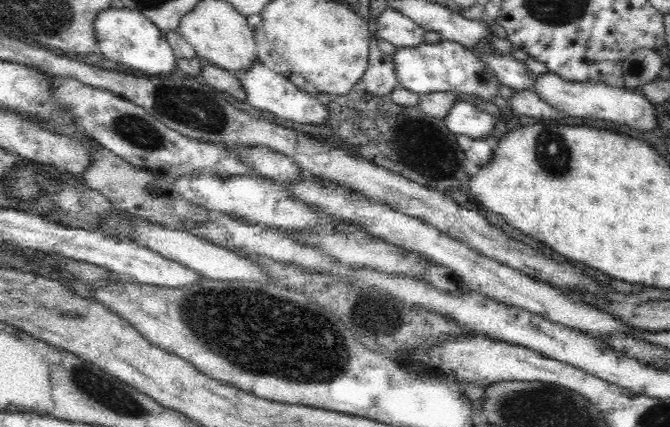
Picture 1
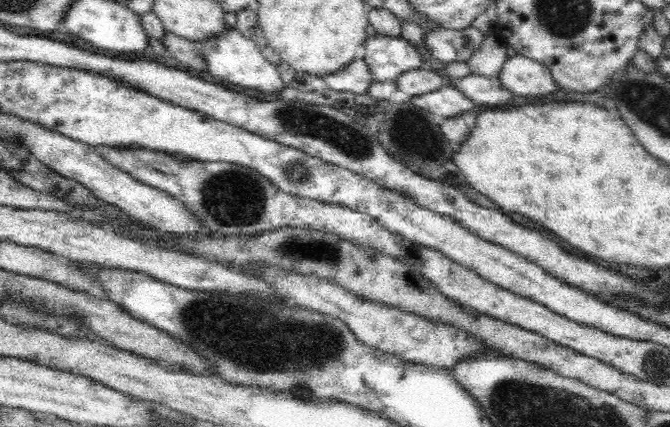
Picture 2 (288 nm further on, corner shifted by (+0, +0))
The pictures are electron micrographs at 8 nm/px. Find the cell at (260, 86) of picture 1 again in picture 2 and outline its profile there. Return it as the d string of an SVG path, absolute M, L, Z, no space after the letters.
M228 26L226 32L218 34L216 38L210 38L204 44L204 60L208 64L208 72L216 78L222 78L230 84L238 84L244 88L254 88L264 94L276 94L286 88L286 82L280 78L280 72L276 66L272 66L266 56L262 54L262 44L248 40L240 30Z

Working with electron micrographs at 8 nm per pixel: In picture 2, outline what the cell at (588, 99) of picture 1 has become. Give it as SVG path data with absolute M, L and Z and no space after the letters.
M512 56L504 62L498 80L506 90L510 90L514 96L520 98L542 98L546 94L552 94L556 90L562 90L554 78L548 66L526 58L526 56Z

